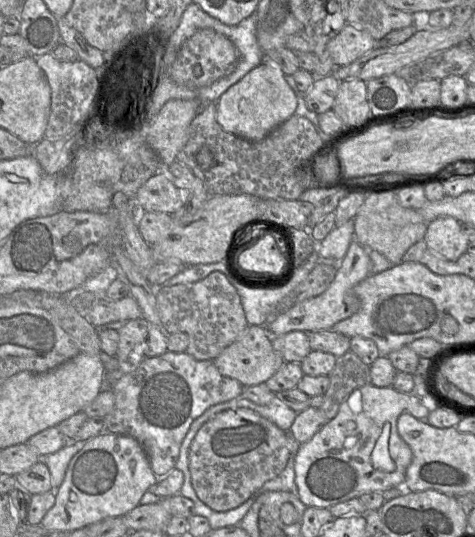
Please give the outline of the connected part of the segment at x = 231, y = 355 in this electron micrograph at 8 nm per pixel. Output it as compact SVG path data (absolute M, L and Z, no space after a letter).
M248 325L245 331L214 360L218 371L223 375L238 380L243 386L265 384L285 363L272 345L272 336L265 326Z

